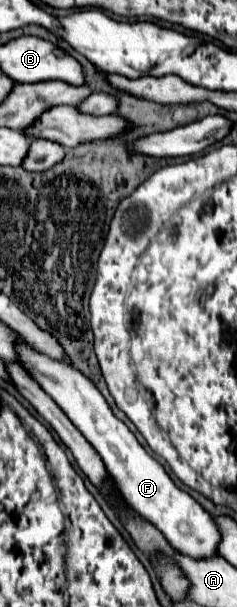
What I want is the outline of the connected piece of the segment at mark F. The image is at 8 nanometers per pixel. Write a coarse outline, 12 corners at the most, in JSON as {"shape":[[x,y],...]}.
{"shape":[[17,361],[93,443],[129,505],[177,551],[217,555],[211,515],[71,363]]}

